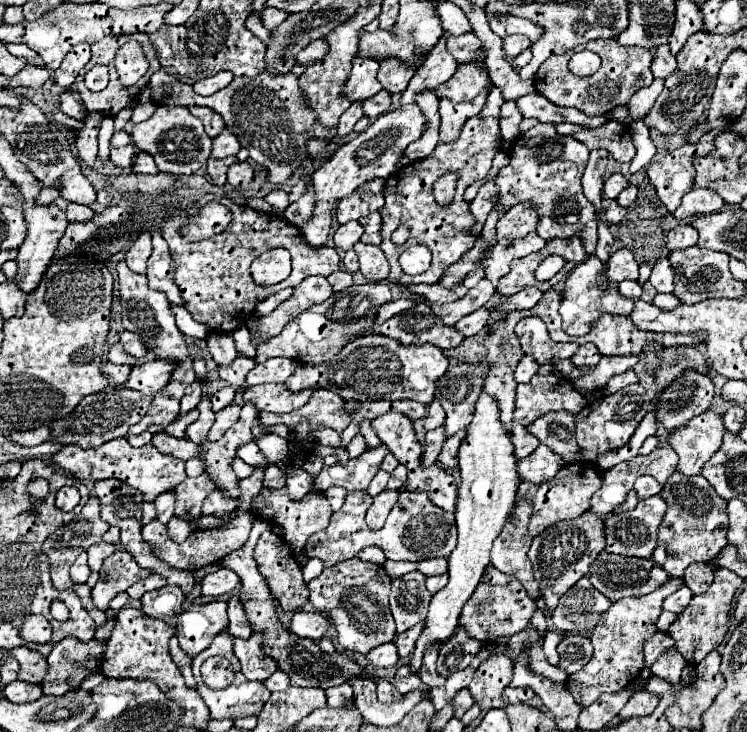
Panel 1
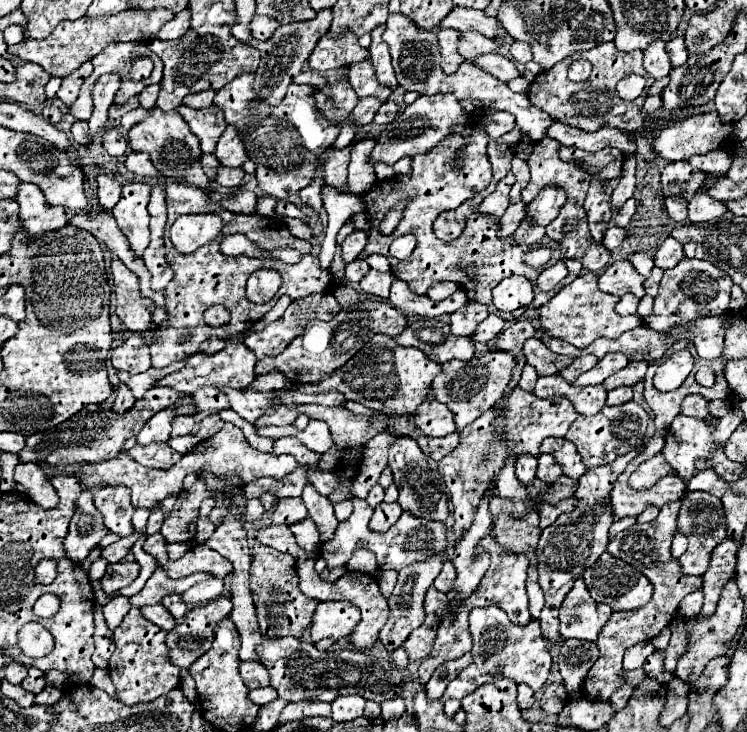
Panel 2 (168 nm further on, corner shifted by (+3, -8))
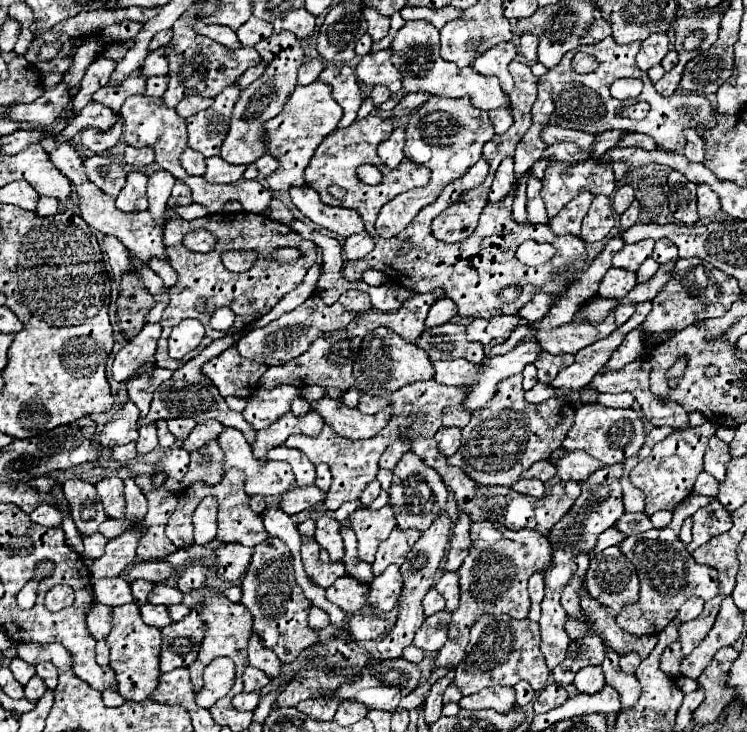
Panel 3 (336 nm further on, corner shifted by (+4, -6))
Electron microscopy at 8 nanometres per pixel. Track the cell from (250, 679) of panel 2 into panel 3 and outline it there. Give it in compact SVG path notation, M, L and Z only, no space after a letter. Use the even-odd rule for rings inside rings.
M247 667L243 671L243 685L245 689L243 691L261 691L265 685L269 685L269 677L261 671L261 669L255 669L255 667Z

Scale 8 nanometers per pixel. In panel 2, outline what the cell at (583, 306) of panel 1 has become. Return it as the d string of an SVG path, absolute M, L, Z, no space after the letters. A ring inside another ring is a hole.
M584 273L584 275L576 277L570 285L562 287L546 305L542 305L538 309L540 329L546 331L554 339L562 339L562 341L572 343L578 349L588 347L598 337L616 339L624 331L630 331L630 329L642 325L642 319L638 315L628 315L628 317L618 315L614 311L618 301L620 301L620 297L608 295L598 289L596 273Z

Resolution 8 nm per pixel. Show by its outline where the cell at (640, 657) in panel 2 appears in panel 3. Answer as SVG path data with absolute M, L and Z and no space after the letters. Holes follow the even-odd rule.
M627 653L627 655L623 655L623 657L619 659L619 665L621 665L621 669L623 669L625 673L635 673L635 669L639 667L639 663L641 663L639 653Z

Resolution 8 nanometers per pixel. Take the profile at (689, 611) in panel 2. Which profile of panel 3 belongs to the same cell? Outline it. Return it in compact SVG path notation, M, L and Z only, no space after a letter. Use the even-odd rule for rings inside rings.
M691 597L691 599L685 601L685 605L679 609L677 619L679 619L679 621L689 621L689 619L695 619L701 611L703 611L703 599Z

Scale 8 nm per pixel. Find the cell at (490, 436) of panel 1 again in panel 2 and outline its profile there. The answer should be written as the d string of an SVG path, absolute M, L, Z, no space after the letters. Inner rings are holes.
M494 489L486 491L486 495L482 497L478 511L476 511L476 519L472 523L472 527L464 533L464 539L456 545L456 557L454 557L454 567L458 571L458 579L456 579L456 587L452 593L448 593L448 601L452 603L456 595L468 595L474 591L474 587L480 583L480 579L484 577L484 573L488 571L488 555L474 555L478 541L488 535L488 531L492 529L492 519L488 515L488 499L494 495Z

